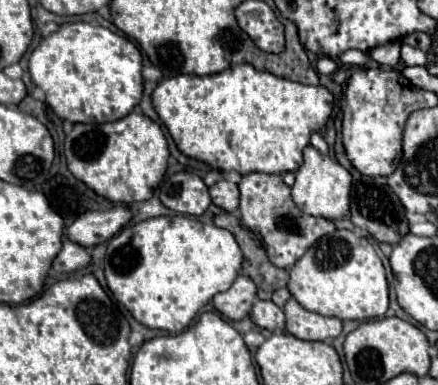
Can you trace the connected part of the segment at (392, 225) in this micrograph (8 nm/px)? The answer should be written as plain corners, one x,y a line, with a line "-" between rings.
336,139
334,145
334,153
336,159
342,167
346,167
352,177
354,177
354,185
352,185
352,205
350,205
350,219
356,227
368,231
374,239
384,241
384,243
398,243
406,233
408,233
408,219
406,219
406,209
402,207
400,199
390,191
390,187
384,183
384,179
376,179
376,177
366,177
360,171
354,169
354,165
348,161
346,153
344,153
344,145
342,139

